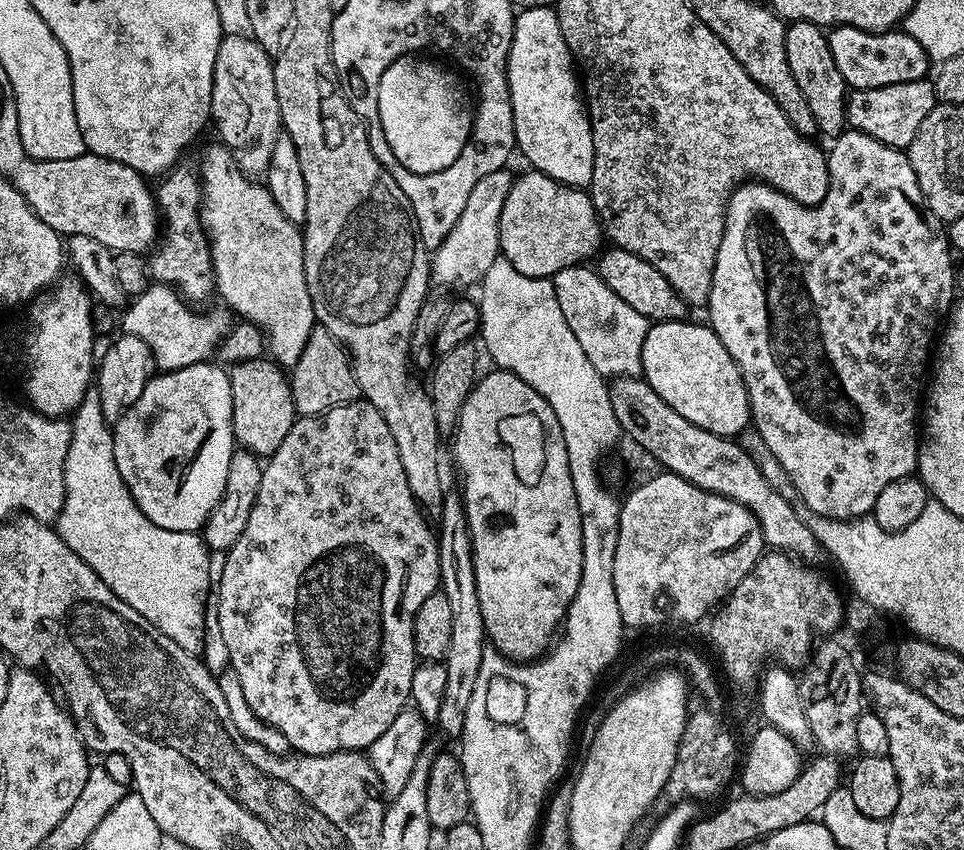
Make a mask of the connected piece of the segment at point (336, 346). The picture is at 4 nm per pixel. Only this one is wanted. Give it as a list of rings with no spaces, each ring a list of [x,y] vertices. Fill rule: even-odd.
[[[319,326],[312,329],[298,362],[290,370],[294,406],[300,416],[317,416],[334,406],[349,404],[360,396],[360,387],[354,378],[352,361],[344,345],[332,337],[330,330]]]

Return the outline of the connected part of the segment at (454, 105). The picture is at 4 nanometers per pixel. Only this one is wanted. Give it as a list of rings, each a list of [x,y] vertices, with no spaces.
[[[415,55],[401,56],[382,74],[378,86],[378,118],[382,118],[382,130],[386,133],[386,142],[394,150],[394,158],[414,174],[434,174],[446,170],[462,154],[462,146],[470,138],[473,109],[470,107],[470,92],[460,85],[460,80],[448,68],[435,64],[432,60],[416,60]]]

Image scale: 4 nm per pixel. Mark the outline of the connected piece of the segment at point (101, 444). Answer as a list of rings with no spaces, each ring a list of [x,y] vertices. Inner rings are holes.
[[[89,390],[84,393],[84,400],[77,406],[70,423],[70,450],[66,450],[64,459],[64,505],[54,521],[56,531],[66,546],[70,546],[70,550],[74,550],[74,554],[78,554],[78,558],[82,558],[82,562],[86,562],[86,566],[90,566],[90,570],[94,570],[94,574],[98,574],[98,578],[110,586],[115,596],[134,606],[134,610],[138,610],[158,631],[174,639],[188,653],[203,653],[205,610],[210,600],[208,583],[214,580],[213,557],[203,535],[200,532],[162,530],[162,526],[154,526],[154,522],[142,514],[126,482],[122,482],[122,474],[118,474],[118,466],[114,462],[112,428],[102,414],[99,392]]]

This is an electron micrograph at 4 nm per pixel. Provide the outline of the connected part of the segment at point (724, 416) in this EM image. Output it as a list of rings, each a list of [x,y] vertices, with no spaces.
[[[688,318],[661,320],[649,327],[646,342],[642,342],[643,379],[686,422],[694,422],[694,426],[710,430],[710,434],[739,437],[752,418],[742,374],[713,328],[704,322],[691,324],[690,321]]]

